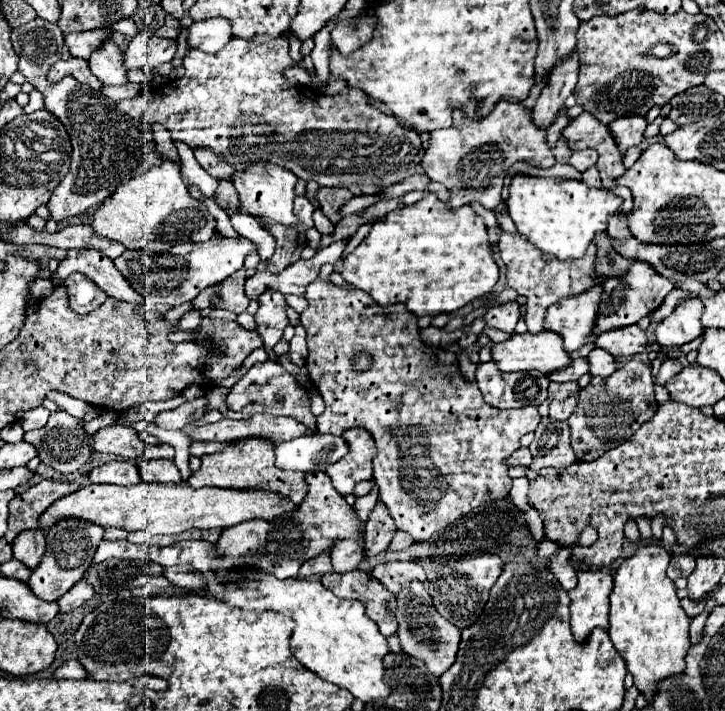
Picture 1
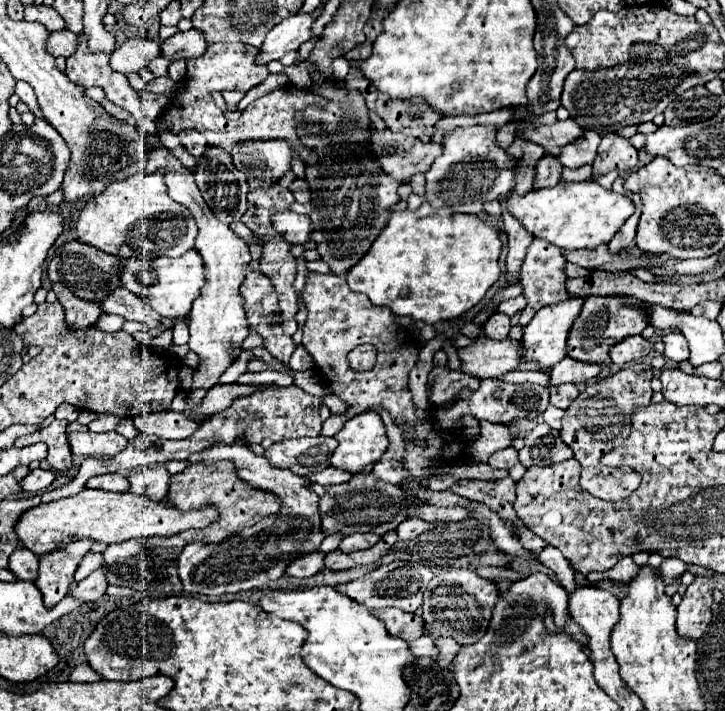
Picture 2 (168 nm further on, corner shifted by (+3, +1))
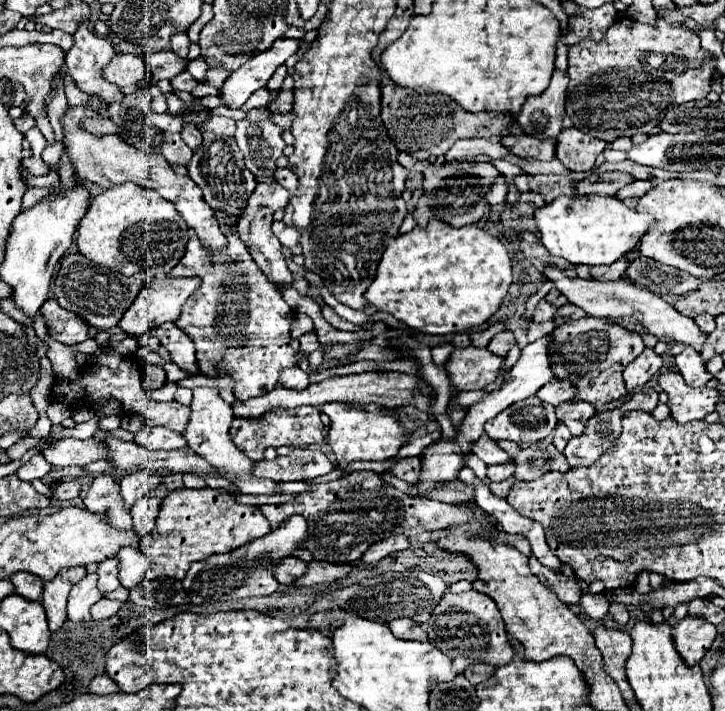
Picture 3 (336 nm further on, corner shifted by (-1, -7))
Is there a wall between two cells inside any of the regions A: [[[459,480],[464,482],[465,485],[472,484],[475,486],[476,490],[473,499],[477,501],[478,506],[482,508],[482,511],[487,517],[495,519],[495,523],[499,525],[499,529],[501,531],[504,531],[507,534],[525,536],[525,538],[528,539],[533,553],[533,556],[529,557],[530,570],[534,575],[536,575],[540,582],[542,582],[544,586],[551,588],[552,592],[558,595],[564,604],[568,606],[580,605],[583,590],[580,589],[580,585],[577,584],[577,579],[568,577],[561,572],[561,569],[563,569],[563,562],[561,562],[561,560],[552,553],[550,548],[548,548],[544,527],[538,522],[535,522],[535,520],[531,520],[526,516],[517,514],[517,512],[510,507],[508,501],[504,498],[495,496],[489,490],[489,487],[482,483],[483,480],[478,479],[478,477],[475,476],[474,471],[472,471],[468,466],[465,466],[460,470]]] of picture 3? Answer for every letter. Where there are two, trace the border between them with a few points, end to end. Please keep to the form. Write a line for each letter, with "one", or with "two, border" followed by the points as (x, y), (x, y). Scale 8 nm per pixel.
A: two, border (533, 554), (542, 564), (560, 571)

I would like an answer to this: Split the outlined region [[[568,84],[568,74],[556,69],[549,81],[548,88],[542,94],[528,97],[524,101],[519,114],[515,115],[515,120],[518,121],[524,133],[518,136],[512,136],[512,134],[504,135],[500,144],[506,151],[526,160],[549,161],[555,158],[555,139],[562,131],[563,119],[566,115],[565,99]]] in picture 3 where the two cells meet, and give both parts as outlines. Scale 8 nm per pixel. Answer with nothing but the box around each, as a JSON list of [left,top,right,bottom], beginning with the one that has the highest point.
[[515,69,569,140],[500,133,555,161]]

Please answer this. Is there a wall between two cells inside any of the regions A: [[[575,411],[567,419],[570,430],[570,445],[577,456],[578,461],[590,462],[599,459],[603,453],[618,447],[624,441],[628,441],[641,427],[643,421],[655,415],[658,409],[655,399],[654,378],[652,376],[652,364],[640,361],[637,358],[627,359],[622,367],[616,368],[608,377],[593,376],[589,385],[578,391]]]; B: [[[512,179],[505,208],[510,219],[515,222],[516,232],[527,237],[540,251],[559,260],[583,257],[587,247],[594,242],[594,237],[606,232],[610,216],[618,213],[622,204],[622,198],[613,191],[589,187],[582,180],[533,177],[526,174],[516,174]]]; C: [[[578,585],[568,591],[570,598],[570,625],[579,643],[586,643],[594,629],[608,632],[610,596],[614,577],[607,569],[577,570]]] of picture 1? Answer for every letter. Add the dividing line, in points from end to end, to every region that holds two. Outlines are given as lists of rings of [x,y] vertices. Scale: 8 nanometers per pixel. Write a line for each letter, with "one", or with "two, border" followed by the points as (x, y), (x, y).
A: one
B: one
C: one

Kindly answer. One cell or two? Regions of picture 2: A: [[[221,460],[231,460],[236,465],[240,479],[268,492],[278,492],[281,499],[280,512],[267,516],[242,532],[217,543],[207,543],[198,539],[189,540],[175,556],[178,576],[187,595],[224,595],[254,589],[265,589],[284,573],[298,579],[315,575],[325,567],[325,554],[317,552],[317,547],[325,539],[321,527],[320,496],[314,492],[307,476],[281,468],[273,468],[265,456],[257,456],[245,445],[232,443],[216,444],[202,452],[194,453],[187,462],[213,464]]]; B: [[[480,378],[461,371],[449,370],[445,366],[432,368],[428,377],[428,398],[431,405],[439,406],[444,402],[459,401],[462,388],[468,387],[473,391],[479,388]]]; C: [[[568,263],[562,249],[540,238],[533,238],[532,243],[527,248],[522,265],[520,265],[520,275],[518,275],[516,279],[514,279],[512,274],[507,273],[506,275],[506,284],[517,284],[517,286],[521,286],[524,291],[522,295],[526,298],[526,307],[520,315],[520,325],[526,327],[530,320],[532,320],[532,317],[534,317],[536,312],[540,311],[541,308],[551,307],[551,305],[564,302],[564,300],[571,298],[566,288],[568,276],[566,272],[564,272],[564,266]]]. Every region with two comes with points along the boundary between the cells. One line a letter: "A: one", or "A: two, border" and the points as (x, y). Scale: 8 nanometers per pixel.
A: two, border (316, 551), (297, 557), (285, 569), (286, 572)
B: one
C: one

